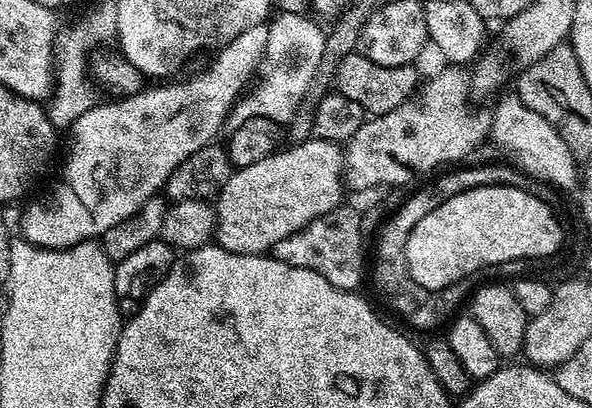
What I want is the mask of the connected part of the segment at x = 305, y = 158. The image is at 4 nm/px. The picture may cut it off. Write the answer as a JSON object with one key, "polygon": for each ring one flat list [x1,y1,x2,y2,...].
{"polygon":[[309,140,231,172,228,183,224,183,216,197,214,237,217,244,230,253,262,255,273,250,280,239,343,204,343,146,332,141]]}

